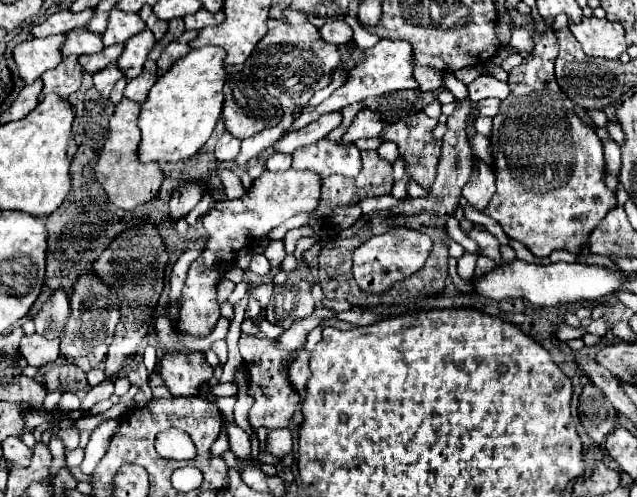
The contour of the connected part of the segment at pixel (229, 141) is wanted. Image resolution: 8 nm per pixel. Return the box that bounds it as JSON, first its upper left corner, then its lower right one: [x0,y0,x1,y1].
[215,131,241,161]

